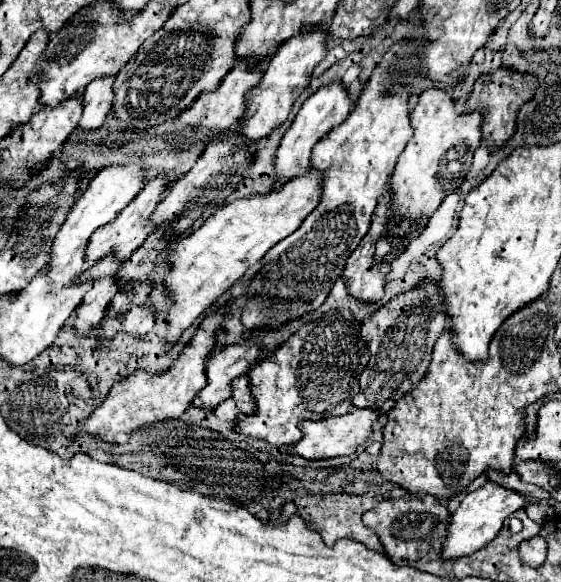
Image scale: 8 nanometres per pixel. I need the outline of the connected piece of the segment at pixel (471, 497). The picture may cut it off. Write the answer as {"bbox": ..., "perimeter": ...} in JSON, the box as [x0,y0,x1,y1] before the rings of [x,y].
{"bbox":[439,482,525,560],"perimeter":[[[487,482],[483,488],[465,494],[461,500],[461,506],[451,516],[451,524],[447,528],[447,538],[443,542],[439,556],[443,560],[457,560],[463,556],[471,556],[473,552],[487,546],[503,528],[505,518],[523,506],[525,506],[525,496],[521,492],[507,490],[503,486],[497,486],[495,482]]]}

